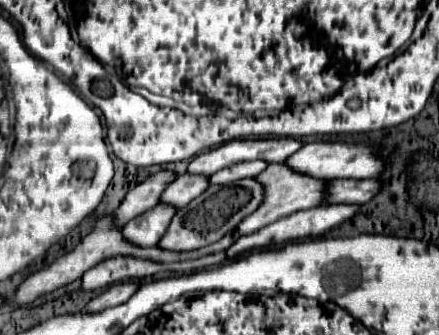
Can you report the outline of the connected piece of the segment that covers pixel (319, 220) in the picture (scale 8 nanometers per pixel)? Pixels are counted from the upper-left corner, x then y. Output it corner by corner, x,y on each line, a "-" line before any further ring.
353,204
315,206
315,208
309,208
309,210
295,212
295,214
287,216
287,218
281,218
281,220
277,220
277,222
273,222
273,224
269,224
269,226
265,226
265,228
257,230
257,232
253,232
253,234
245,234
245,236
237,238
237,240
229,246
227,256
229,256
229,258
235,258
235,256
239,256
239,254
243,254
243,252
249,252
249,250
253,250
253,248
267,248
267,246
285,244
285,242
289,242
289,240
297,240
297,238
321,236
321,234
325,234
329,228
339,226
339,224
343,224
345,220
353,218
357,212
359,212
359,206
353,206

